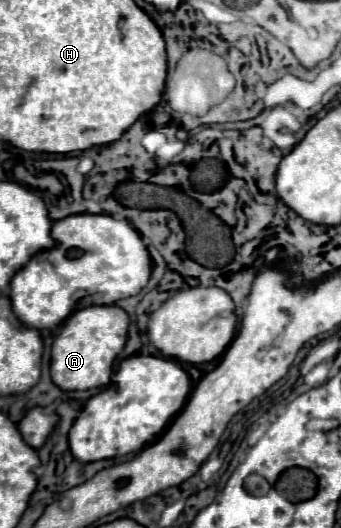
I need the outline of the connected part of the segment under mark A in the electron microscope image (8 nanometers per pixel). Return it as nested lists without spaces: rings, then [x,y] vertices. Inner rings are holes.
[[[94,305],[72,313],[52,343],[52,381],[64,391],[84,391],[108,385],[112,363],[126,343],[126,333],[128,313],[118,305]]]

